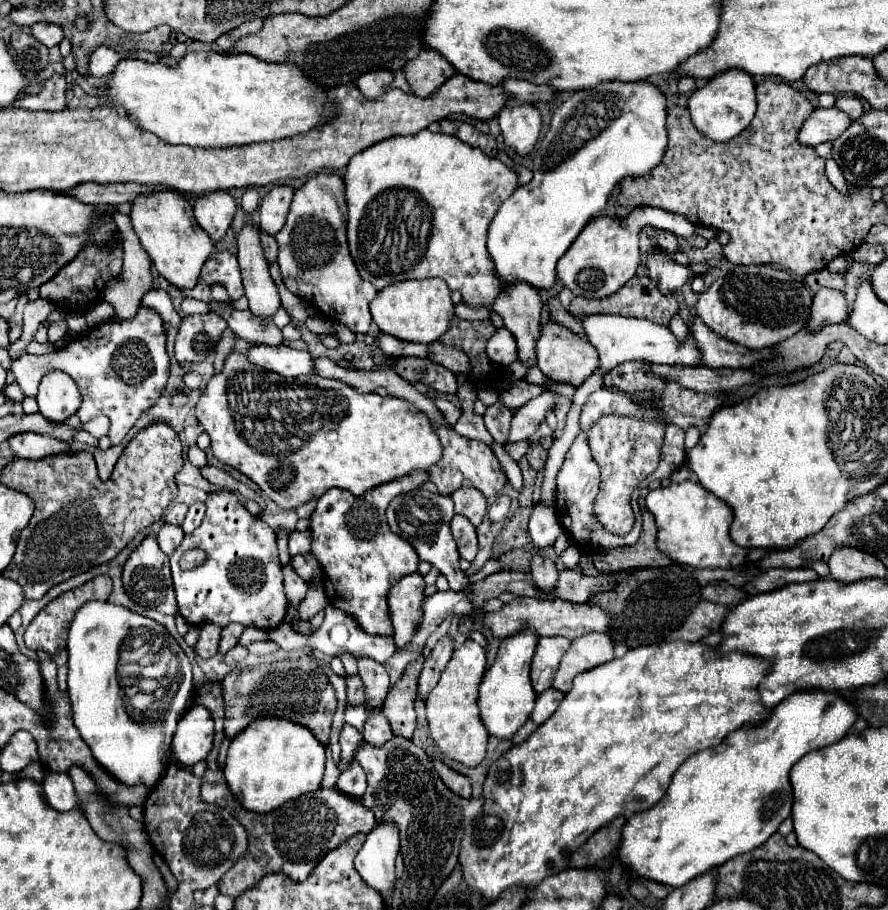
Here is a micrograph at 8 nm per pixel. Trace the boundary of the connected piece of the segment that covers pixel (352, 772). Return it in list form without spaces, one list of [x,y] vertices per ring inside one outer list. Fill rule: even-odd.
[[[352,762],[352,766],[348,766],[340,778],[338,778],[338,784],[336,788],[348,796],[354,796],[354,798],[362,798],[364,790],[366,790],[366,774],[362,770],[362,766],[358,762]]]

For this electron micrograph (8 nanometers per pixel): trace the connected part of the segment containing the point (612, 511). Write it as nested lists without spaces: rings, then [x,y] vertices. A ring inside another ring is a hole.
[[[604,416],[596,426],[592,426],[592,430],[588,432],[588,440],[592,456],[602,470],[602,484],[594,502],[594,514],[606,530],[624,536],[634,526],[634,510],[630,504],[632,492],[658,466],[662,448],[662,426],[624,416]]]

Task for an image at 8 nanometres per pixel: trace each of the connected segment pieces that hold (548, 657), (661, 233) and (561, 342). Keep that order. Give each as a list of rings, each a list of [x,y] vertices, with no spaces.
[[[564,636],[538,638],[536,654],[532,660],[532,686],[538,694],[552,686],[560,658],[566,654],[568,648],[570,648],[570,640]]]
[[[654,230],[654,238],[656,238],[656,246],[666,250],[666,252],[678,252],[680,250],[680,244],[678,244],[678,238],[668,232],[668,230]]]
[[[548,320],[540,326],[540,336],[536,340],[536,366],[556,382],[568,382],[568,384],[582,384],[596,368],[598,368],[598,352],[596,348],[578,338],[574,332],[564,328],[562,324]]]

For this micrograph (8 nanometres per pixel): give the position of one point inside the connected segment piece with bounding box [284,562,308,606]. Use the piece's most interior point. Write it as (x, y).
(296, 588)

